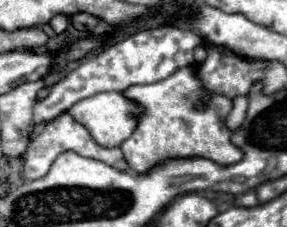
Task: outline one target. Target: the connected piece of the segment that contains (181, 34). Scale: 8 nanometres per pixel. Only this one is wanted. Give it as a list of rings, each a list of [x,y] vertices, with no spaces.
[[[159,26],[159,28],[137,32],[125,40],[109,46],[107,50],[103,50],[99,54],[91,54],[75,70],[71,70],[63,80],[59,80],[51,88],[51,92],[45,100],[35,104],[33,124],[39,126],[43,122],[51,122],[59,114],[67,112],[75,102],[89,98],[97,92],[105,92],[105,90],[123,92],[135,84],[151,84],[151,82],[165,80],[177,68],[191,66],[195,62],[193,50],[197,44],[203,44],[203,38],[199,38],[191,28]]]

